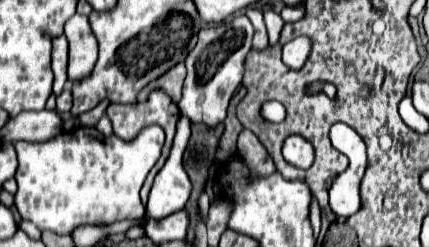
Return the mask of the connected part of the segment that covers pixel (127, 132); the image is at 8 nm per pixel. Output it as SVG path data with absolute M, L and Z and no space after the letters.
M154 90L154 92L150 94L148 102L140 102L140 104L110 104L108 110L106 110L106 114L108 114L110 120L112 120L114 134L120 136L122 140L134 140L134 138L138 136L138 132L142 132L148 124L158 124L158 126L166 132L166 142L164 142L164 148L162 148L162 156L160 156L158 164L154 166L154 170L150 170L150 174L148 174L148 178L146 178L146 182L144 182L144 186L142 186L142 192L140 192L142 202L146 202L146 200L148 200L148 192L150 192L150 188L152 188L152 180L154 180L154 176L158 174L158 170L162 168L162 164L166 162L166 158L168 158L170 146L172 146L172 138L174 138L174 132L176 132L176 122L178 122L178 116L180 116L178 106L170 100L168 94L164 94L162 90Z

